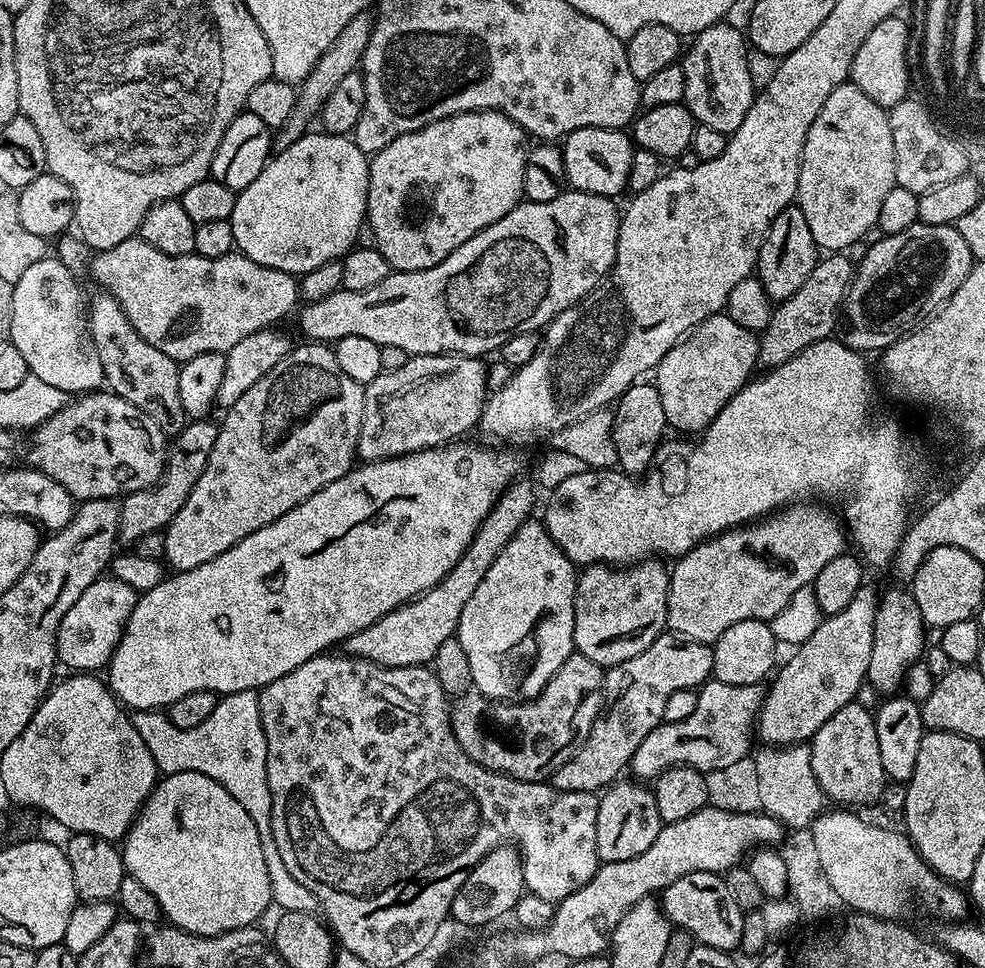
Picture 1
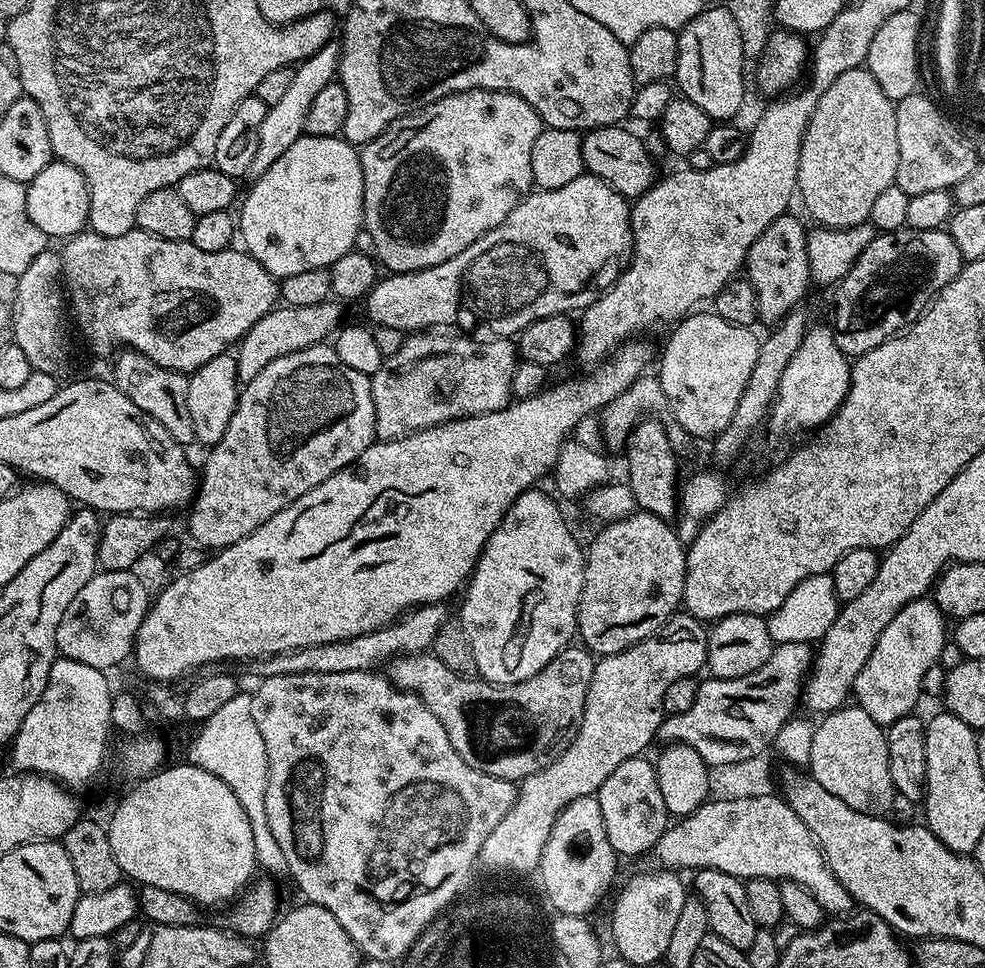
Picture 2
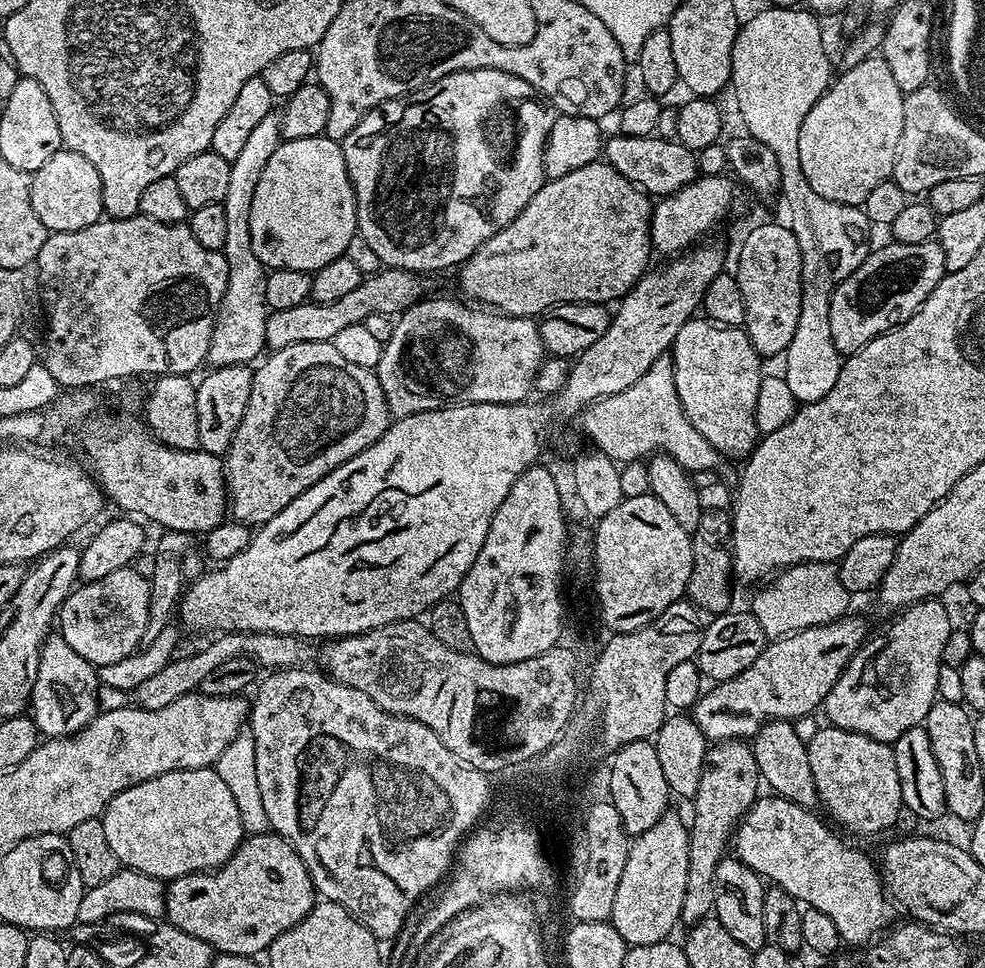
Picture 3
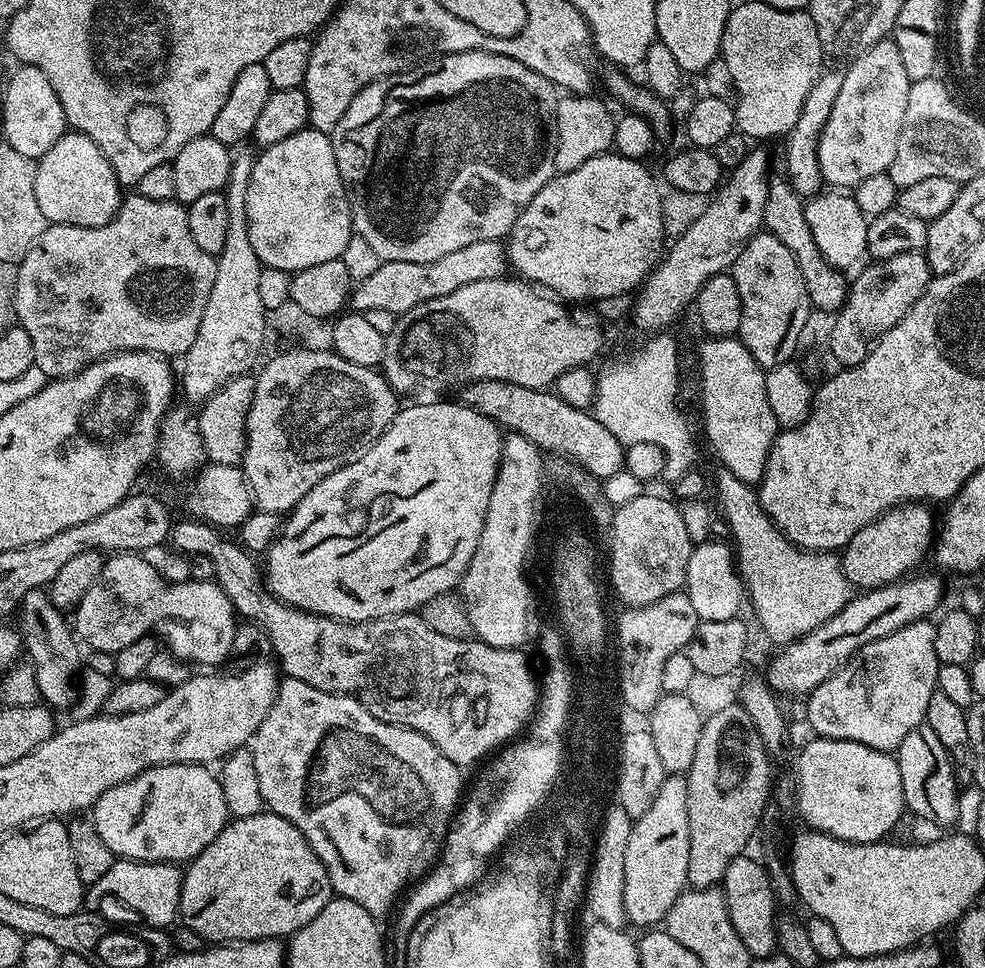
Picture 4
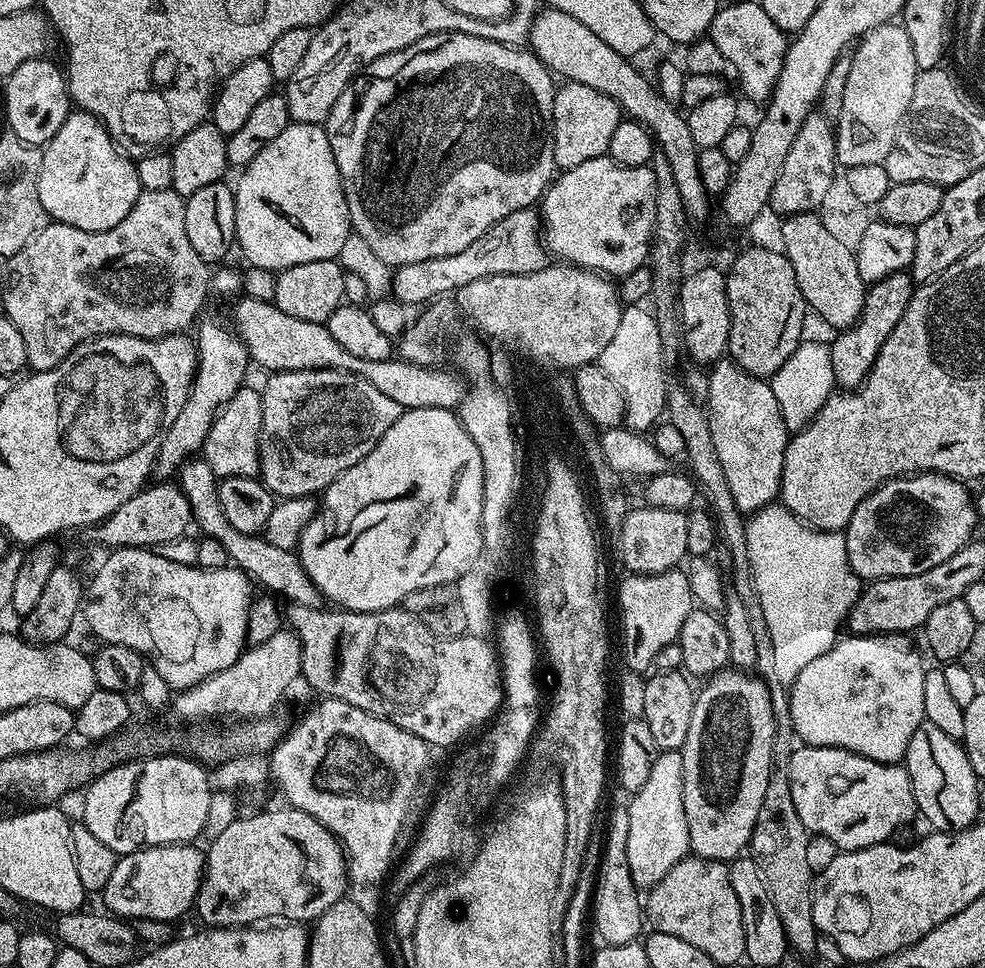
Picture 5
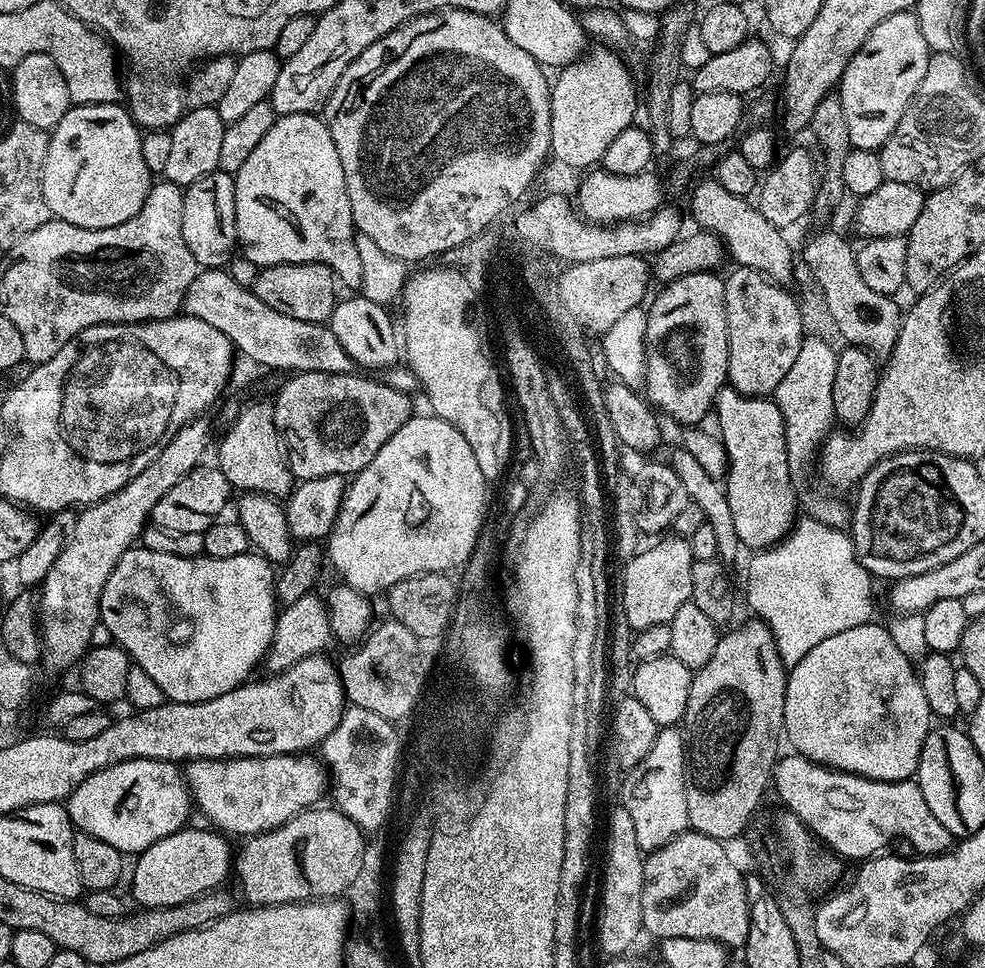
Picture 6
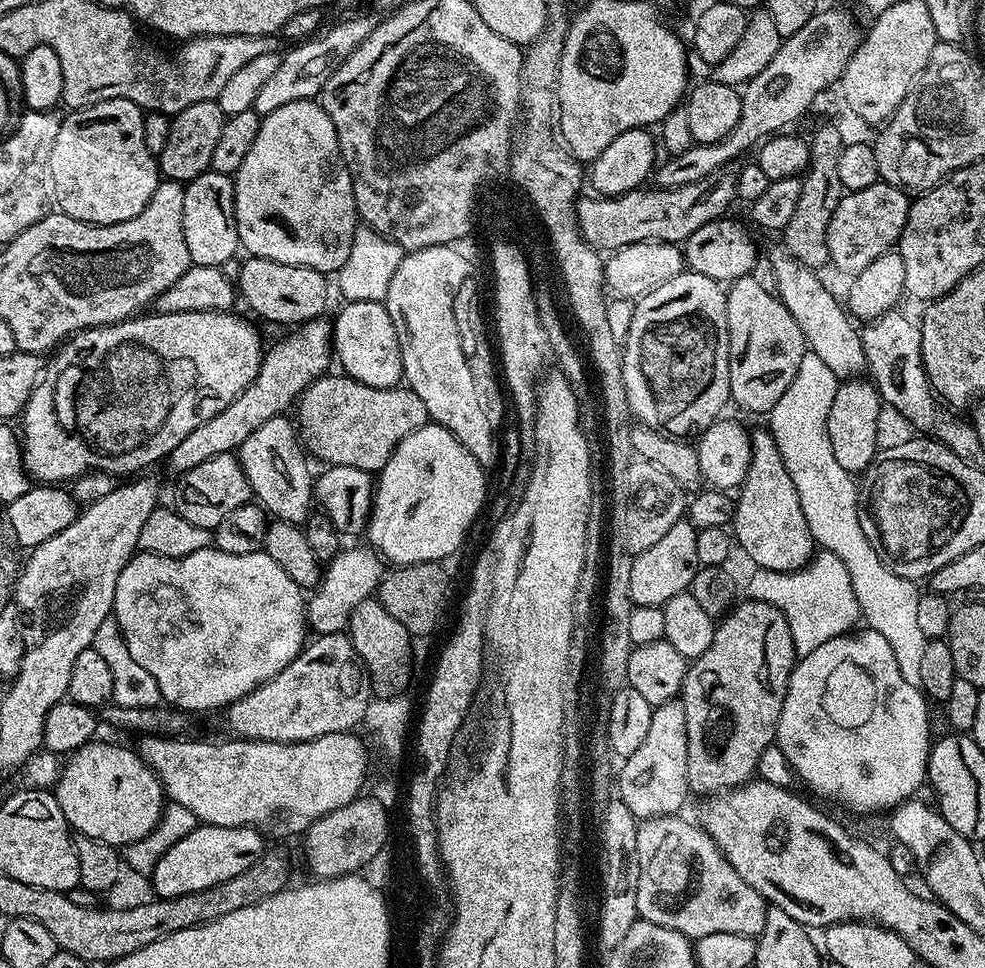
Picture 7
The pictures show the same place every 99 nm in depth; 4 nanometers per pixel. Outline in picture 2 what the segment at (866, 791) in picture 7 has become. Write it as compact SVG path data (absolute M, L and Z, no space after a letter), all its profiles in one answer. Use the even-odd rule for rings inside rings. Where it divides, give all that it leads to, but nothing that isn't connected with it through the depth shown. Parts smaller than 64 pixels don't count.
M923 599L912 600L905 608L898 610L898 614L894 614L894 618L890 618L890 626L886 626L886 630L882 630L874 650L870 650L870 658L866 658L866 666L862 666L858 678L852 684L852 696L855 703L862 710L866 710L866 714L870 714L870 718L874 718L874 722L878 722L882 726L898 722L898 718L909 715L915 709L912 707L915 706L916 699L921 699L922 696L922 678L926 674L926 670L930 670L930 666L938 663L946 643L944 613L940 611L940 607L935 602L928 603L929 605L924 603L928 602Z

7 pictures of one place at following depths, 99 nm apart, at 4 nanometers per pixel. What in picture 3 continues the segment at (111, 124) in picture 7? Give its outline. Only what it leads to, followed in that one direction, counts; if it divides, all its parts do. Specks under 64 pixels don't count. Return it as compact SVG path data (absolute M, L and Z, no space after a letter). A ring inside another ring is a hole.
M61 150L36 172L31 173L30 202L34 202L34 214L49 232L69 232L94 226L105 215L102 202L102 178L92 163L82 154Z

